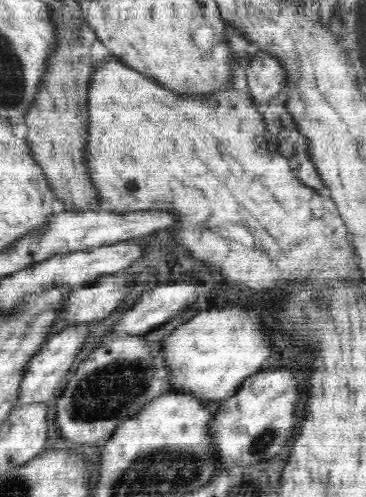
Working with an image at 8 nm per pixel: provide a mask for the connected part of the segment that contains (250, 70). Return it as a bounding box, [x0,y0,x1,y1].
[241,50,287,104]

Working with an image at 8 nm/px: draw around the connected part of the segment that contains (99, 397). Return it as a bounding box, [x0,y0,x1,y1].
[53,336,170,447]

